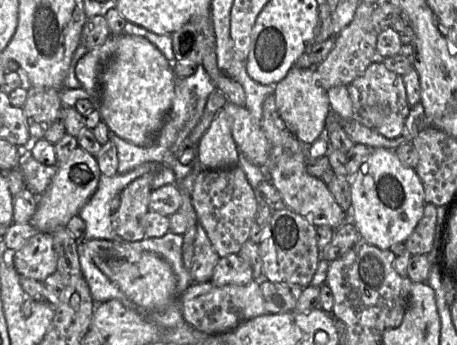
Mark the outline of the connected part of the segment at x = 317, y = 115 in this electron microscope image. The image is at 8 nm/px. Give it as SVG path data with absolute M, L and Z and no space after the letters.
M293 66L275 86L277 111L287 129L305 146L318 140L325 128L326 118L331 111L327 91L314 80L313 68L300 69Z

